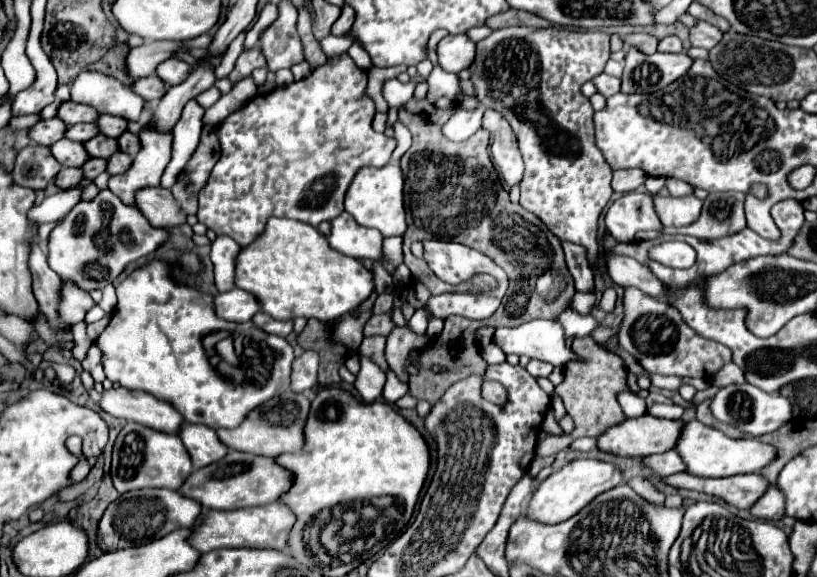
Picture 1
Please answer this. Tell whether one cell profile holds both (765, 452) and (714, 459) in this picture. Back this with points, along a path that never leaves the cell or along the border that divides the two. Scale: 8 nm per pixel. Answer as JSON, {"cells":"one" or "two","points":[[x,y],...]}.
{"cells":"one","points":[[739,455]]}

